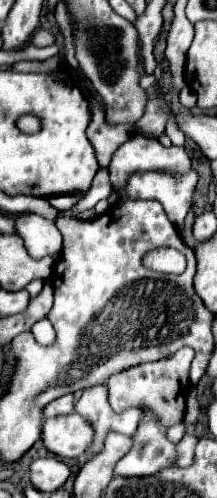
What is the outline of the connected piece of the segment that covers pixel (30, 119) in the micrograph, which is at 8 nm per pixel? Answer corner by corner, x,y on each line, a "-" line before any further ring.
23,116
23,118
19,118
17,126
19,126
23,132
37,132
37,130
41,128
41,122
39,122
39,118
35,118
35,116

